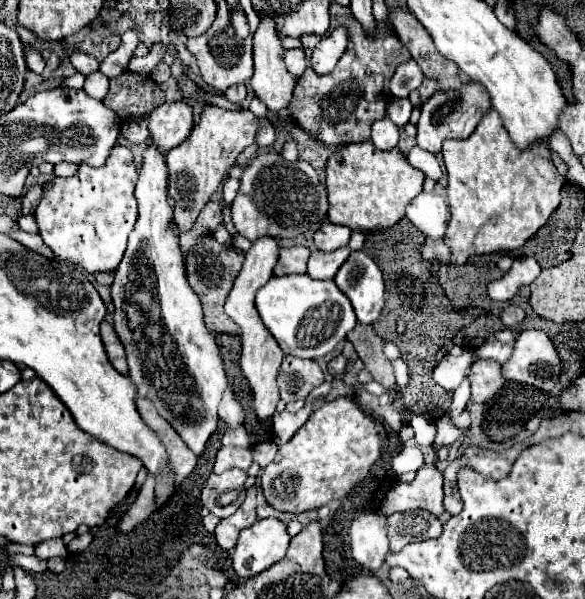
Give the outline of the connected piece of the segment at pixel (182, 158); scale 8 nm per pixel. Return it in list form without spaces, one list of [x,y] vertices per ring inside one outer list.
[[[206,105],[200,113],[200,121],[194,125],[186,141],[166,153],[168,165],[168,195],[176,201],[174,223],[178,231],[190,229],[210,195],[218,189],[220,181],[228,175],[236,157],[254,141],[258,119],[250,111],[226,111]]]

